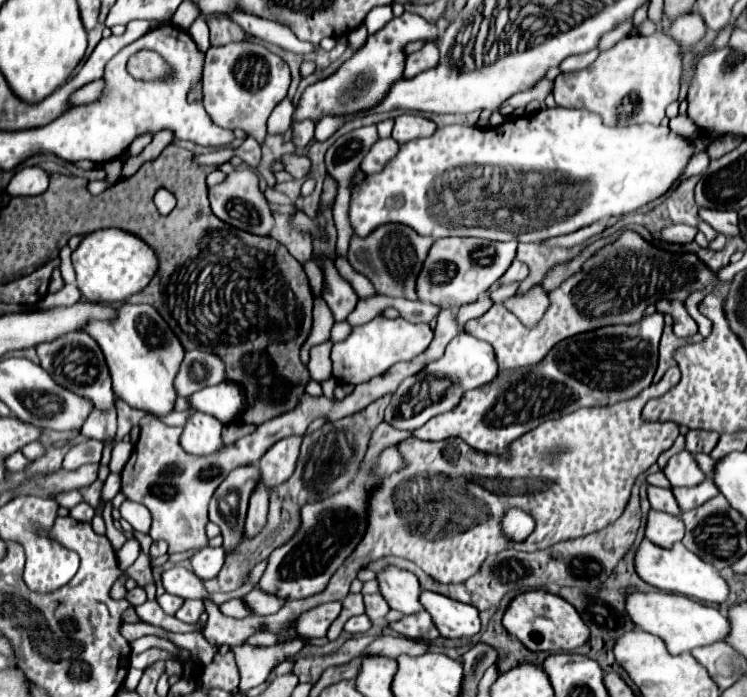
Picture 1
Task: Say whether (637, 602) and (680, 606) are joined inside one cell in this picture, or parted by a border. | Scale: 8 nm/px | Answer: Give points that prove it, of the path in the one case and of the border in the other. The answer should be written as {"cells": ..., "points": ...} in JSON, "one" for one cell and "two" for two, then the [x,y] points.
{"cells":"one","points":[[658,606]]}

